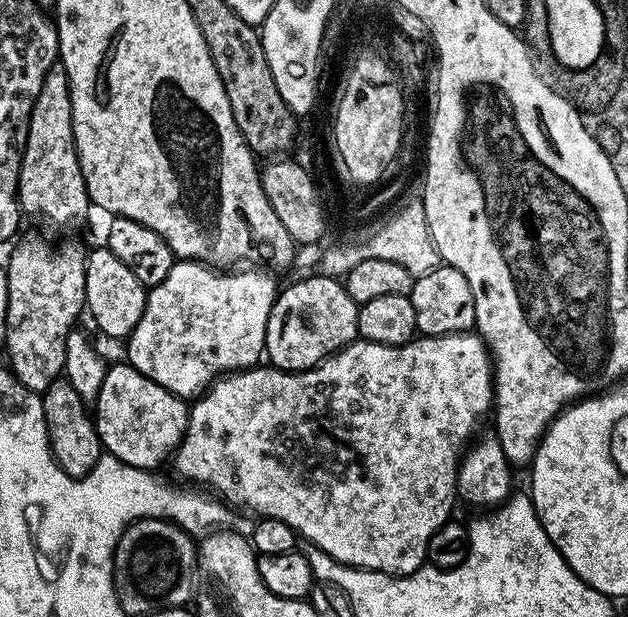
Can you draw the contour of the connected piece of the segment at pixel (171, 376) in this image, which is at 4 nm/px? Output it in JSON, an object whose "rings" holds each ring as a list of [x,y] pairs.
{"rings":[[[176,260],[169,275],[147,289],[141,323],[137,323],[125,341],[129,364],[153,379],[153,383],[184,399],[200,396],[212,381],[228,373],[258,366],[267,348],[267,324],[277,288],[269,274],[258,273],[255,267],[244,269],[247,269],[244,273],[231,273],[235,271],[216,271],[201,261]]]}

